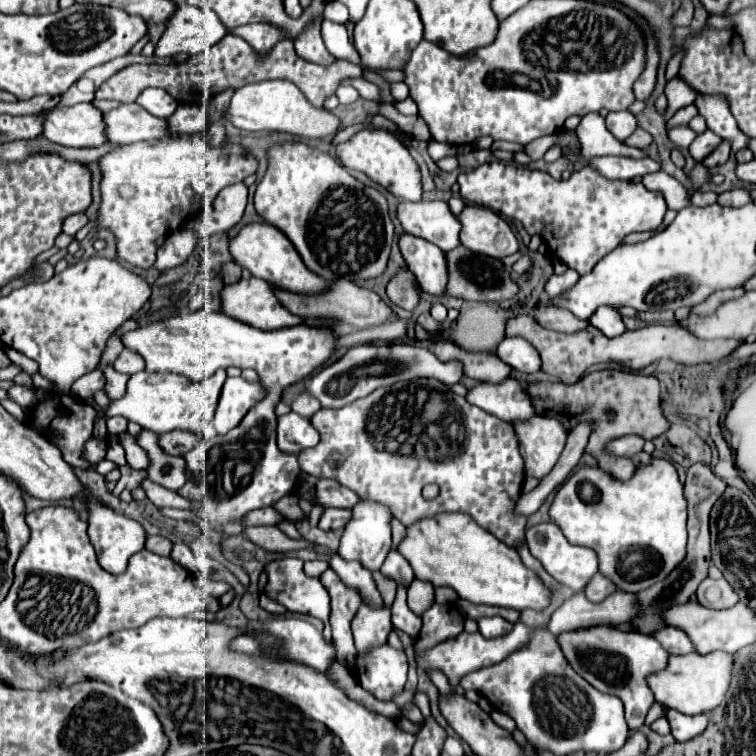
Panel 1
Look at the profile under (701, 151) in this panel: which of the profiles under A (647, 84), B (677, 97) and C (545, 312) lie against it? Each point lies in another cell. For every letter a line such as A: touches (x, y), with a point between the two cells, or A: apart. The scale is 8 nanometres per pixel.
A: apart
B: apart
C: apart

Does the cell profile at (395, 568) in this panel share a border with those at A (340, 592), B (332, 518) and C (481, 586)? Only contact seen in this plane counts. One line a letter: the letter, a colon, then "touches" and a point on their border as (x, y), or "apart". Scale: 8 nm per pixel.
A: apart
B: apart
C: touches (408, 561)

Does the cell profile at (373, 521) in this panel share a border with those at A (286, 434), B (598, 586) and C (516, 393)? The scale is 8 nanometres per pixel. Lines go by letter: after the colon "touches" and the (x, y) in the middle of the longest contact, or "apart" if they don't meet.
A: apart
B: apart
C: apart

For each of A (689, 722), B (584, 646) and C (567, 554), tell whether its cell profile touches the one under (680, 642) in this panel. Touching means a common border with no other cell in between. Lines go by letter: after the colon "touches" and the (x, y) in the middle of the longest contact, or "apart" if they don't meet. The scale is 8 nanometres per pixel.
A: apart
B: touches (661, 645)
C: apart

